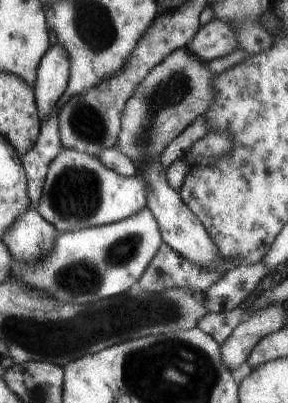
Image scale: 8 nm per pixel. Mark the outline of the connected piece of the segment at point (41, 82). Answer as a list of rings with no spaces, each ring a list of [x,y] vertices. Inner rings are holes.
[[[53,40],[43,55],[34,84],[36,107],[41,121],[47,120],[56,109],[56,104],[68,85],[69,61],[63,47]]]

